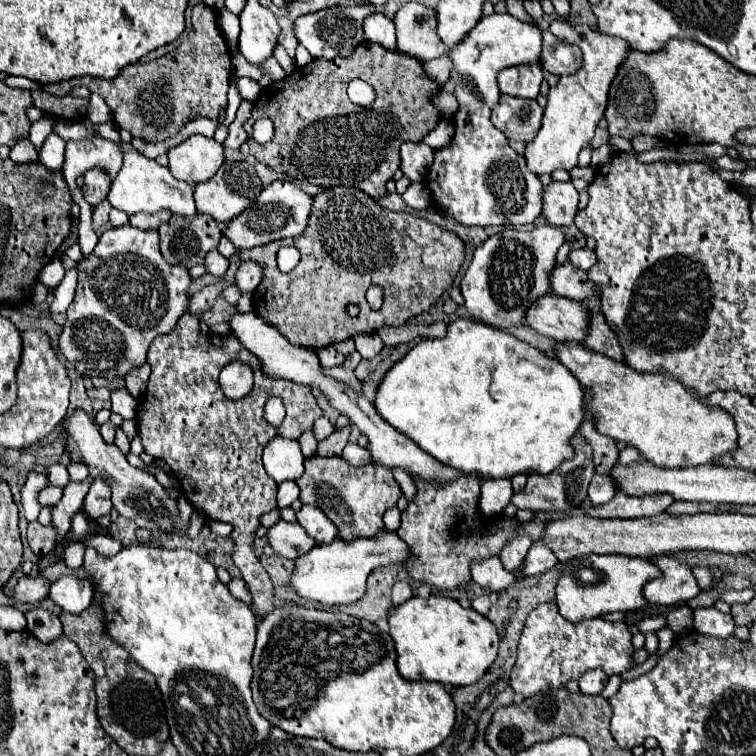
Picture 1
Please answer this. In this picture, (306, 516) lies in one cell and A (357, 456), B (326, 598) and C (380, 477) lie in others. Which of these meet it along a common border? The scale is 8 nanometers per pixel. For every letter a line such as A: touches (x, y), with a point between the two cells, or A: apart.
A: apart
B: touches (325, 542)
C: touches (325, 515)

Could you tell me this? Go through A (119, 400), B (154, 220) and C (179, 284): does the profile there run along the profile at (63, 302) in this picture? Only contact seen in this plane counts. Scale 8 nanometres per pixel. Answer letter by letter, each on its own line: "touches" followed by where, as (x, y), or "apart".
A: apart
B: apart
C: touches (74, 290)

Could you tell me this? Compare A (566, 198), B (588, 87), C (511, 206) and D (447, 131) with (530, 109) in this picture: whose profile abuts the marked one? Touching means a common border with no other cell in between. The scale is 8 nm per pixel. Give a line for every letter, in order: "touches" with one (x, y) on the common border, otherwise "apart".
A: apart
B: touches (538, 129)
C: touches (493, 124)
D: apart

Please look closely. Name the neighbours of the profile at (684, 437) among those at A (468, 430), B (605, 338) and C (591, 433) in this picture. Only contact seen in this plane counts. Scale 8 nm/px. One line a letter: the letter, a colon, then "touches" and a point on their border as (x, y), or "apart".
A: touches (569, 371)
B: touches (603, 354)
C: touches (602, 433)

